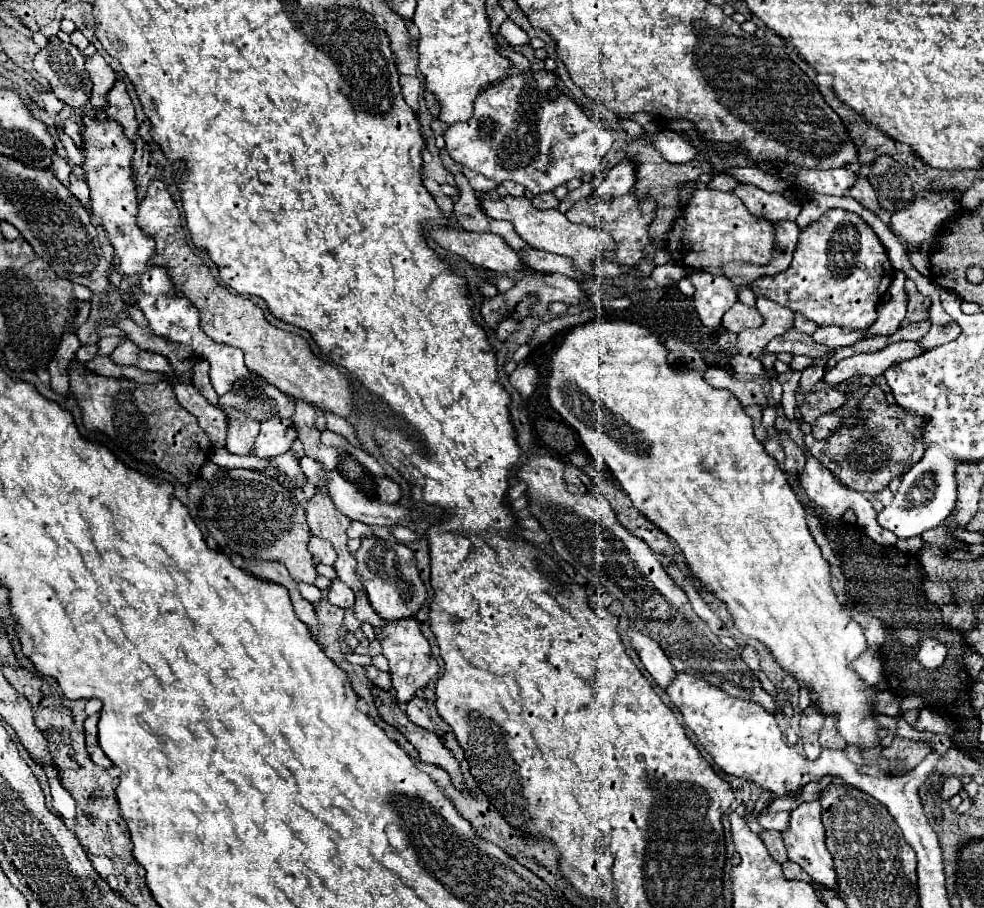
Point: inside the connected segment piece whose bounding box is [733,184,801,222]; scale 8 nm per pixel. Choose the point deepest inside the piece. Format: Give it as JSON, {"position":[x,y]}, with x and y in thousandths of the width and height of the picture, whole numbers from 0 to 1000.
{"position":[786,228]}

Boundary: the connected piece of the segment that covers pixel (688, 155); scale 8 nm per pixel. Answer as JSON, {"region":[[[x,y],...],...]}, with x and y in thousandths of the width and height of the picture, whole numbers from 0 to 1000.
{"region":[[[682,143],[670,145],[670,150],[664,152],[664,159],[684,181],[700,178],[700,176],[706,176],[706,172],[708,172],[708,165],[696,152]]]}

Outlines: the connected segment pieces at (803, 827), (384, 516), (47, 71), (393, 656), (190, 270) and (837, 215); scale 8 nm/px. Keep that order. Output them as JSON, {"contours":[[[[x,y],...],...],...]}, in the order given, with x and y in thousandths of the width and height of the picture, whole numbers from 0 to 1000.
{"contours":[[[[816,883],[804,894],[804,910],[800,916],[796,916],[800,943],[804,949],[812,952],[824,967],[826,971],[851,980],[851,965],[847,958],[847,945],[842,936],[838,934],[838,914],[834,907],[834,888],[832,883]]],[[[308,502],[308,504],[306,504],[306,515],[308,515],[310,524],[312,524],[322,537],[330,537],[332,546],[338,551],[338,555],[345,559],[345,564],[349,564],[349,566],[351,566],[353,570],[357,570],[357,573],[365,573],[365,575],[371,575],[371,577],[375,577],[375,579],[399,579],[399,577],[410,575],[410,573],[414,575],[414,573],[420,568],[414,559],[408,559],[408,557],[401,557],[401,555],[389,555],[389,553],[385,553],[385,551],[373,548],[373,546],[367,544],[359,533],[355,533],[342,518],[332,520],[326,509],[320,509],[320,507],[314,504],[314,502]]],[[[52,42],[36,62],[36,77],[48,86],[54,104],[72,119],[86,117],[92,106],[92,88],[84,70],[86,62],[78,51],[60,42]]],[[[408,681],[405,685],[391,685],[389,694],[381,694],[381,700],[389,709],[389,722],[395,727],[397,762],[403,769],[403,773],[412,775],[420,769],[420,764],[426,758],[430,758],[428,751],[436,751],[446,740],[446,733],[444,733],[442,725],[438,722],[436,707],[428,698],[422,681]]],[[[155,198],[149,207],[149,216],[141,225],[139,247],[158,262],[160,267],[160,284],[164,293],[170,295],[176,313],[180,319],[186,322],[204,344],[204,359],[206,363],[218,374],[227,379],[235,379],[245,383],[249,390],[249,403],[269,416],[273,423],[284,427],[288,434],[296,434],[298,438],[306,438],[318,447],[334,452],[342,458],[353,460],[357,456],[359,430],[353,416],[336,401],[328,399],[316,388],[312,374],[304,368],[290,366],[269,350],[269,344],[251,326],[237,324],[227,313],[223,313],[216,304],[212,293],[208,293],[206,284],[200,280],[198,273],[192,271],[190,258],[184,251],[182,231],[178,227],[176,216],[170,209],[166,198]]],[[[849,229],[812,258],[806,289],[796,302],[767,308],[764,319],[767,326],[779,326],[792,337],[816,346],[830,359],[879,363],[891,350],[891,335],[908,306],[905,297],[908,293],[897,269],[879,242],[867,233]]]]}

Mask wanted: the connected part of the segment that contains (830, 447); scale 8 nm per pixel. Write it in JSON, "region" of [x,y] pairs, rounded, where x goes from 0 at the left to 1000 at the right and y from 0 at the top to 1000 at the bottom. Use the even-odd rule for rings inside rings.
{"region":[[[885,425],[881,436],[873,443],[873,456],[881,460],[879,467],[857,469],[840,485],[828,485],[826,478],[818,478],[816,487],[824,500],[861,537],[871,542],[893,542],[905,531],[905,526],[920,522],[936,507],[940,491],[936,487],[934,460],[928,460],[912,445],[903,445],[897,430],[891,425]]]}

